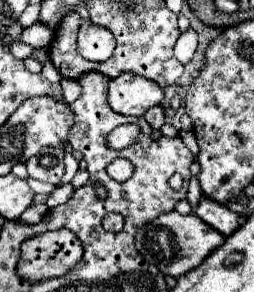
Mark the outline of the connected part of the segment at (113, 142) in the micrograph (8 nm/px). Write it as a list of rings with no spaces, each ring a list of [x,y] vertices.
[[[119,125],[107,135],[107,147],[109,149],[125,149],[139,137],[139,127],[137,125]]]

